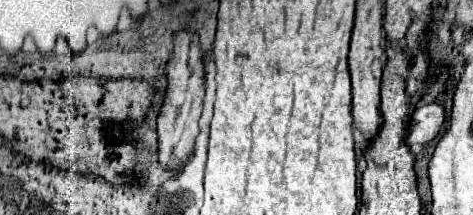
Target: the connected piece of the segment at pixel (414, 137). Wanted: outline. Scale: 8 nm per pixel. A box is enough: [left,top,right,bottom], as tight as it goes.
[406,103,446,147]

